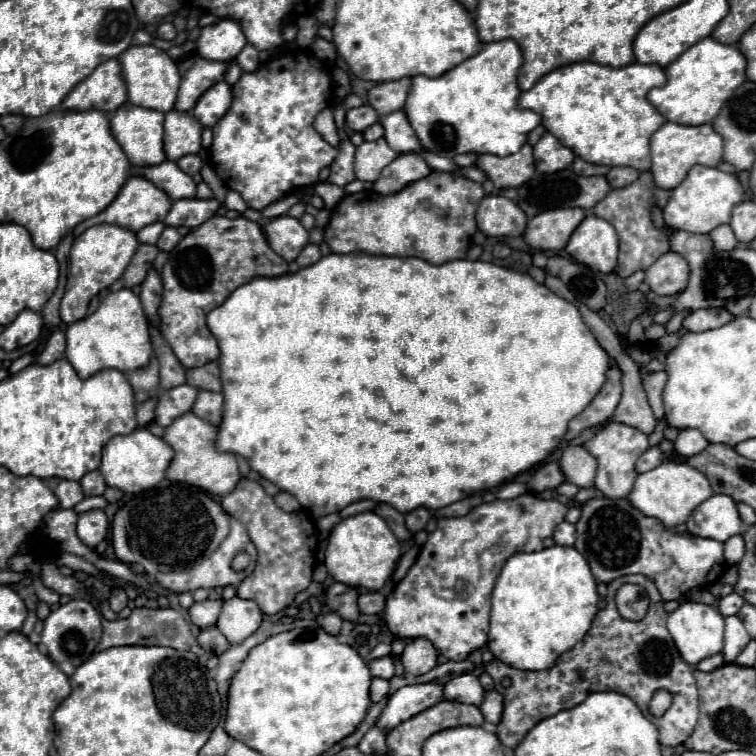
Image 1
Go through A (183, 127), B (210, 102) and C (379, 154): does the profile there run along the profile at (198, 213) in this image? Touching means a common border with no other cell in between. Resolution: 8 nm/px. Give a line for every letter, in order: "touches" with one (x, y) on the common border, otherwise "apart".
A: apart
B: apart
C: apart

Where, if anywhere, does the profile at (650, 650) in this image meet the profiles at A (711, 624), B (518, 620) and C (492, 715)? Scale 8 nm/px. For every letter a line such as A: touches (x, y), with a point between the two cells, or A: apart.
A: touches (676, 645)
B: touches (557, 659)
C: touches (502, 704)

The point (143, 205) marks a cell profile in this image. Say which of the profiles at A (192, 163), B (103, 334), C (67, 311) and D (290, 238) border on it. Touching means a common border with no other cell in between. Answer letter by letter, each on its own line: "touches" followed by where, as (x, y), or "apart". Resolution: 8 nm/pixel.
A: apart
B: apart
C: touches (108, 223)
D: apart

